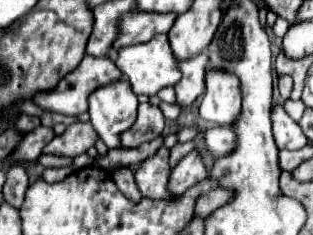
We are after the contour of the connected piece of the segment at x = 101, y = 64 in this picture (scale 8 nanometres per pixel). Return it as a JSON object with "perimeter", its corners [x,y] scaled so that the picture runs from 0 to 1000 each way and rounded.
{"perimeter":[[[275,234],[236,311],[217,311],[160,396],[115,404],[109,438],[198,489],[256,489],[281,472],[281,413],[294,387],[383,345],[390,328],[390,302],[358,251]]]}

